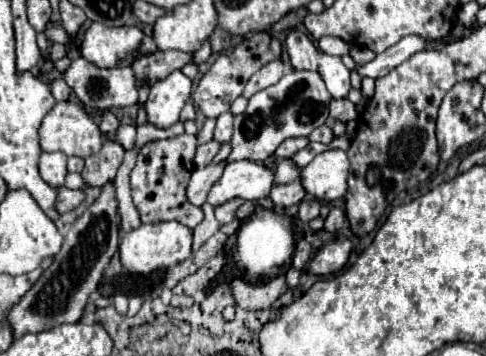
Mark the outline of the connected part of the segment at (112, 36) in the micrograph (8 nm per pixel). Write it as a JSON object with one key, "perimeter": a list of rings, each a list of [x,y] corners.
{"perimeter":[[[92,24],[82,42],[82,56],[100,68],[114,68],[126,54],[134,54],[144,34],[136,26],[110,28]]]}

